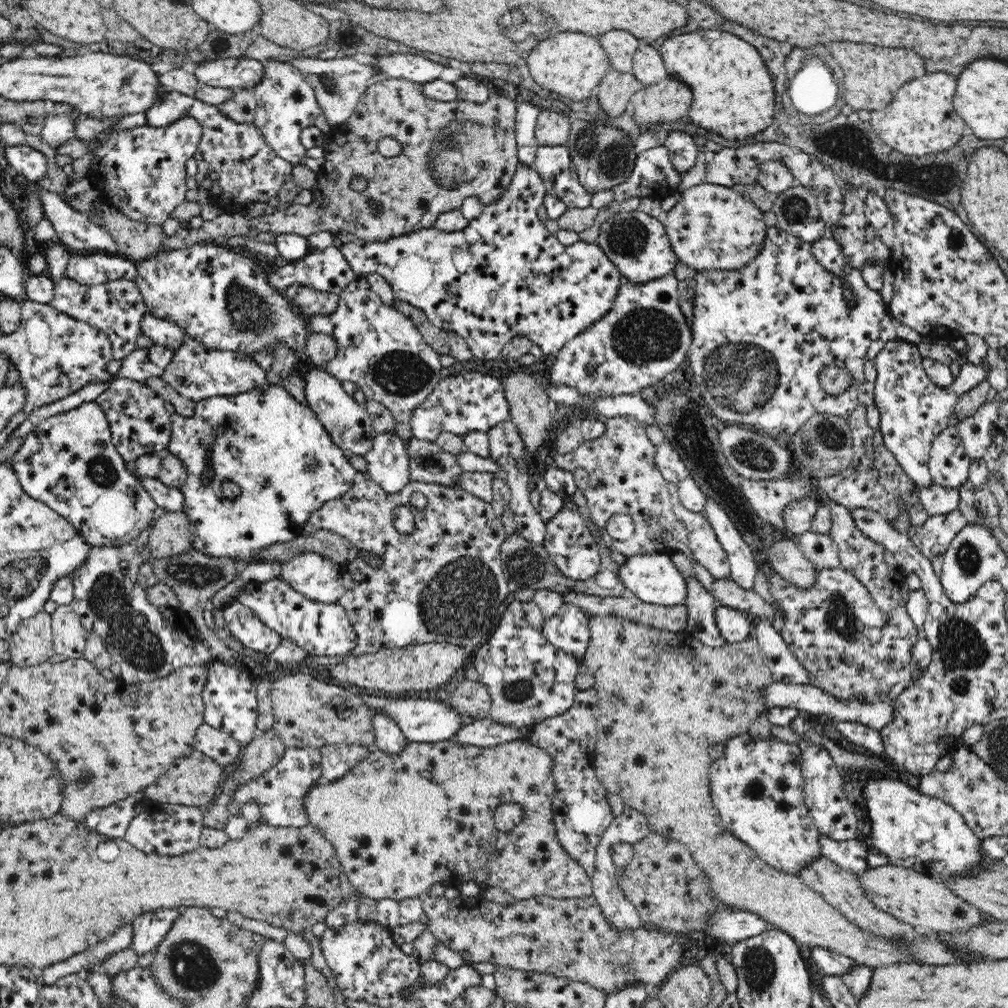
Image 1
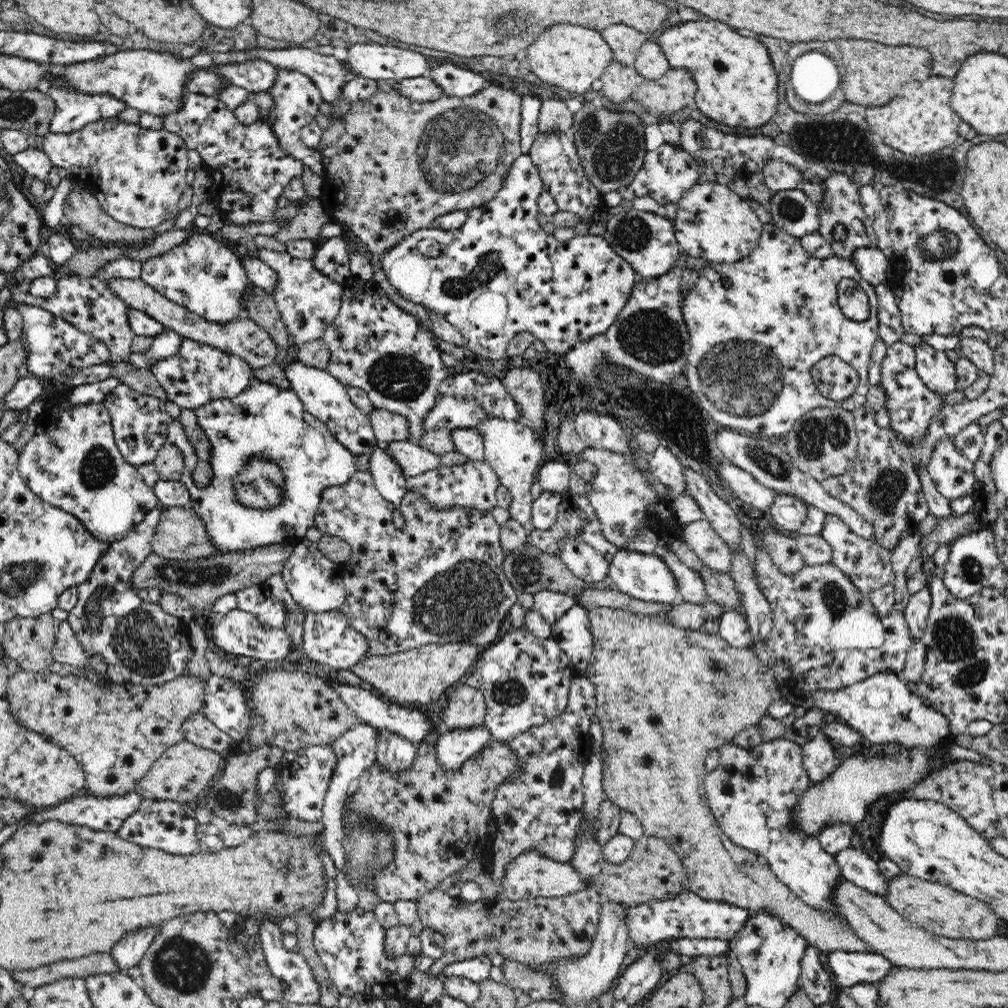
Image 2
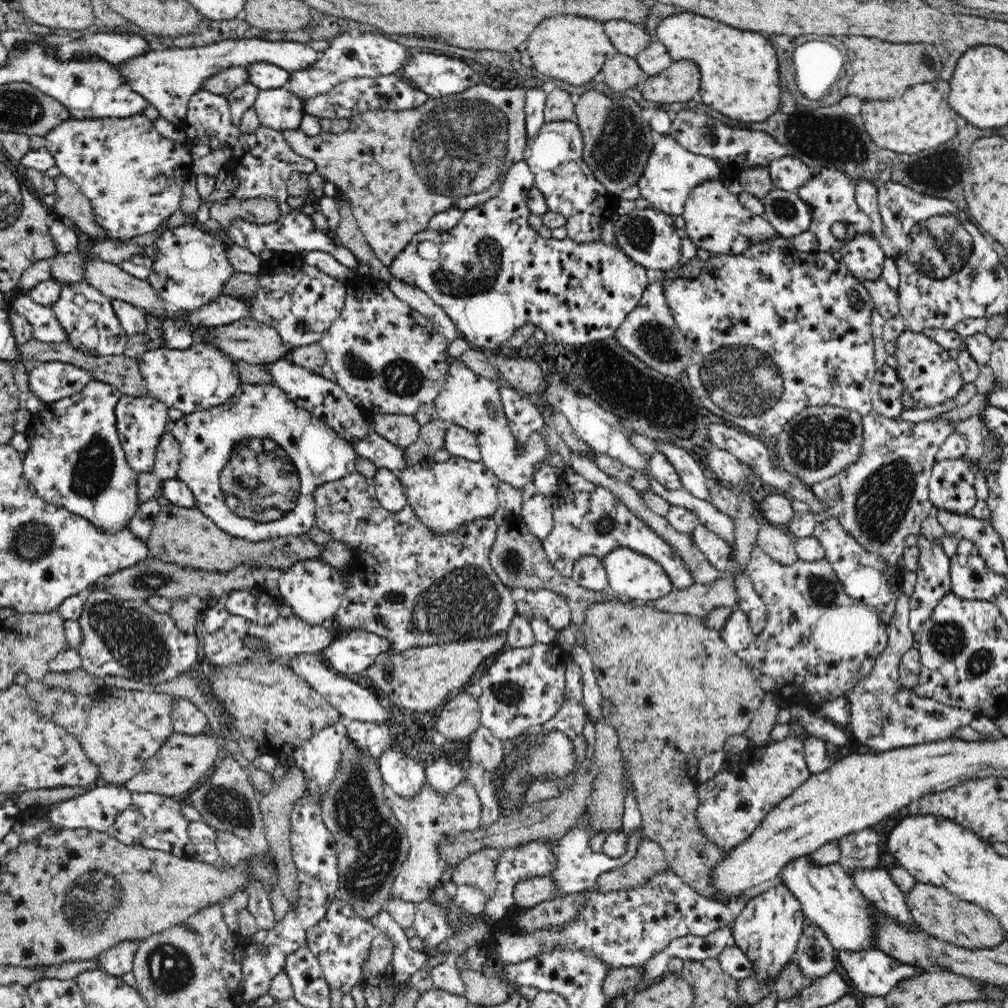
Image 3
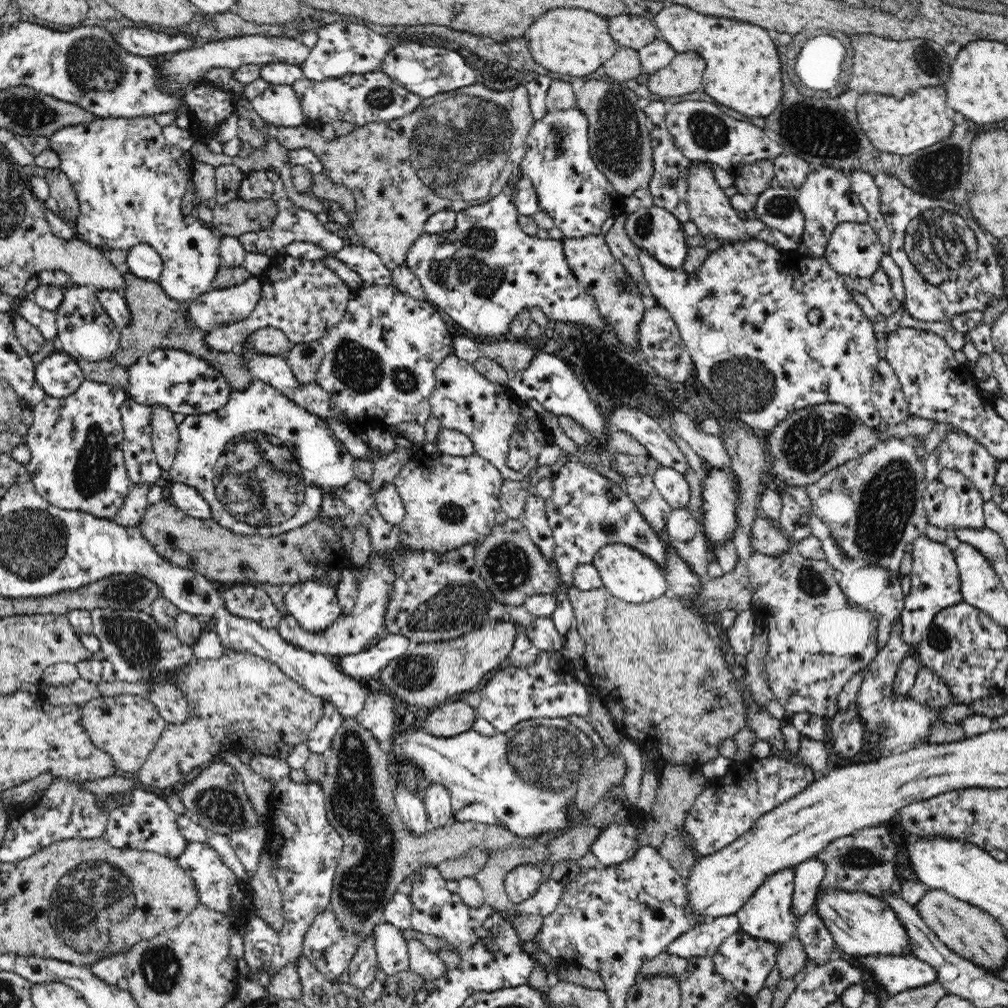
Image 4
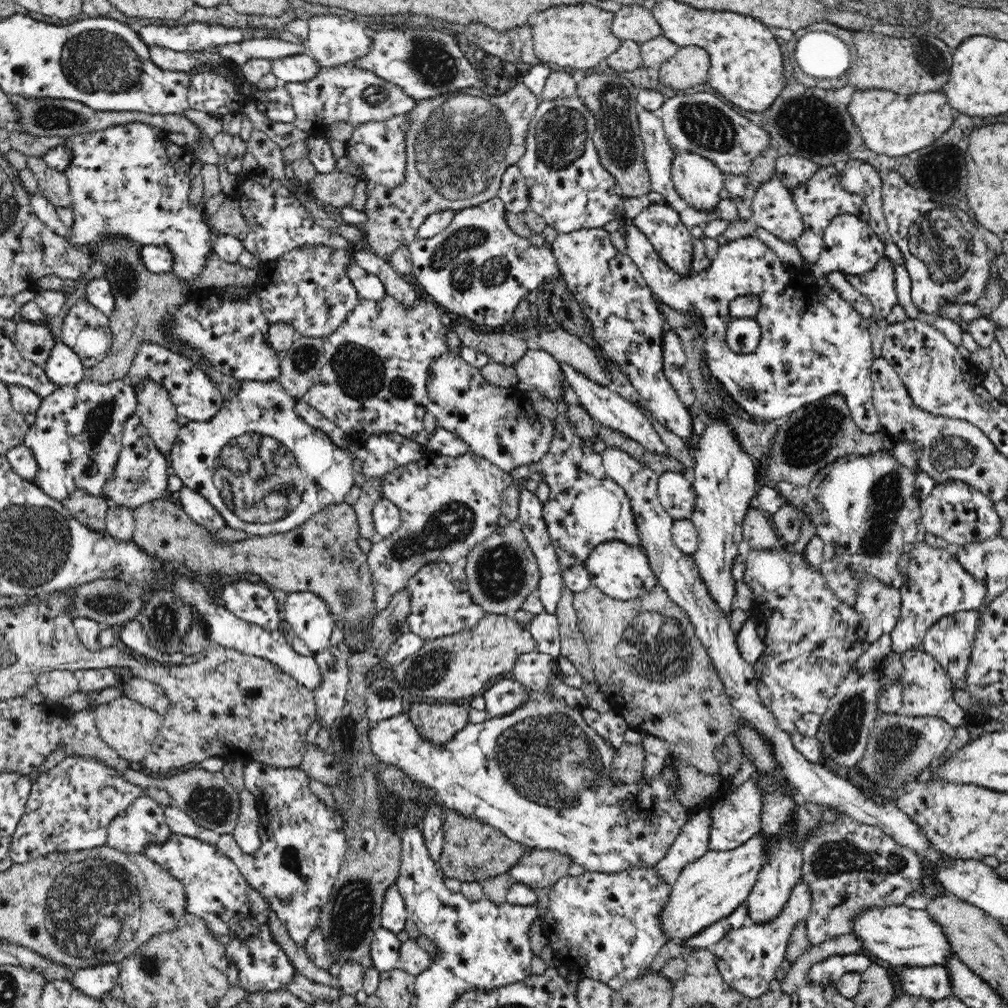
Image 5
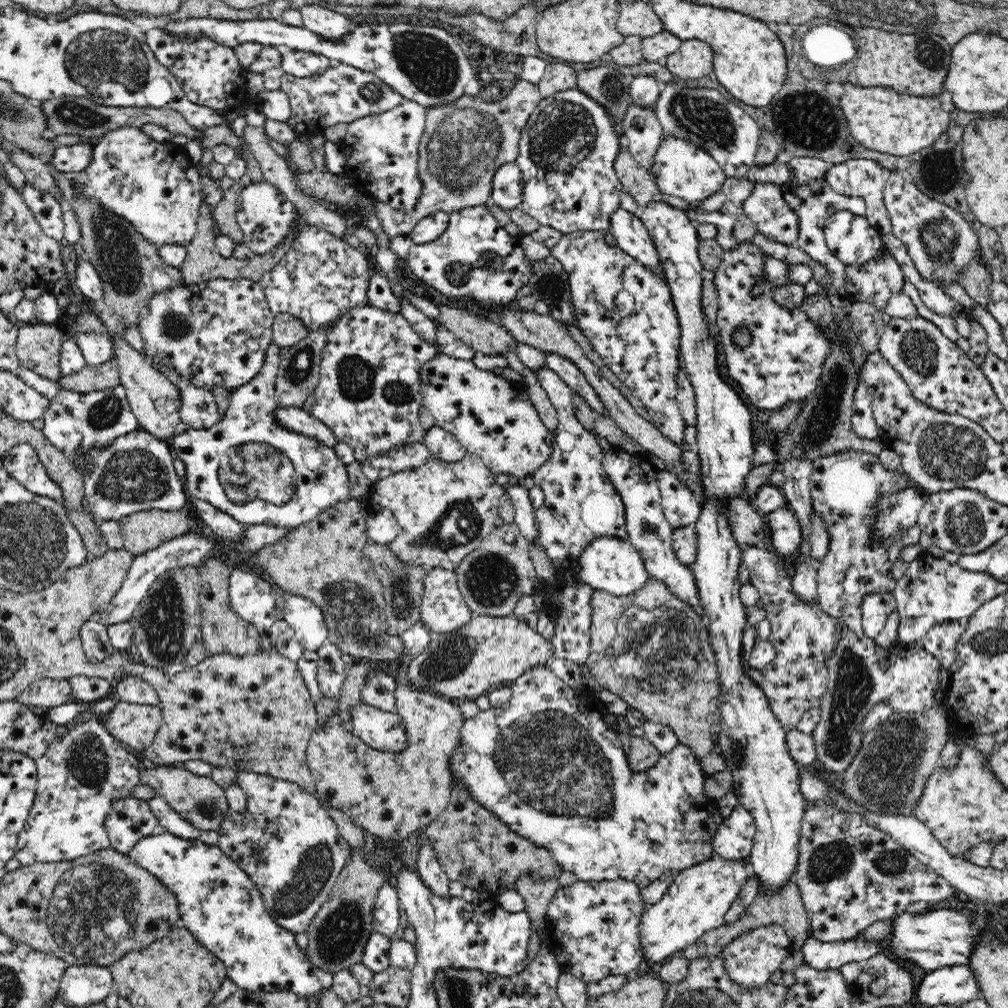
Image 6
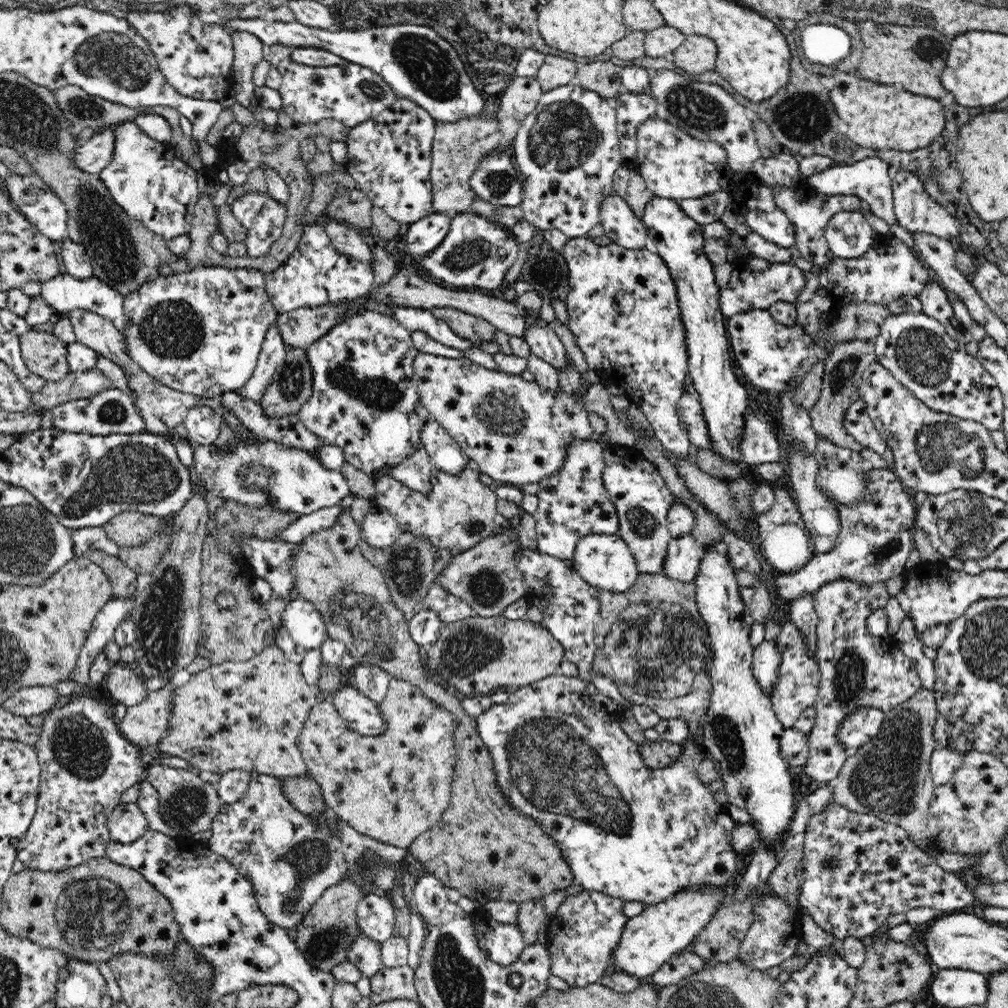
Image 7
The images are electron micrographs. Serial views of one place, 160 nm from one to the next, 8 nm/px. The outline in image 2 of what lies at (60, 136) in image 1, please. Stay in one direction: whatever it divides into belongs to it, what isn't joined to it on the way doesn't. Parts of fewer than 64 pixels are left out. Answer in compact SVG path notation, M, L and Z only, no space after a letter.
M56 79L47 93L55 106L54 116L48 126L52 134L70 134L90 123L116 117L126 108L126 103L108 94L85 96L58 84L62 84L62 81Z

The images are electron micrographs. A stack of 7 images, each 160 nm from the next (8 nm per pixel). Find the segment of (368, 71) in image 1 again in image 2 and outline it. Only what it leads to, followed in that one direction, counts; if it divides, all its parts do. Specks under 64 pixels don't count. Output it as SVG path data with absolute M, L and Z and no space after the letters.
M251 46L247 51L244 51L244 54L246 54L249 59L256 58L264 60L273 64L275 67L295 70L300 72L300 74L306 75L306 78L309 78L309 80L318 87L318 90L321 92L323 103L329 104L329 106L333 106L333 108L336 108L336 102L341 101L344 85L356 76L355 72L346 62L337 60L333 55L323 55L316 52L316 50L301 46L276 50L257 49Z

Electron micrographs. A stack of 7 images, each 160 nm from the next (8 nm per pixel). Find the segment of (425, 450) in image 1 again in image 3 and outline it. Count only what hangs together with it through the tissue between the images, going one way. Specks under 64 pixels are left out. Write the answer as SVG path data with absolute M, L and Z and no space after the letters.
M371 432L366 440L352 445L358 456L366 457L377 467L383 466L396 473L401 473L412 466L407 462L404 448L392 444L374 432Z

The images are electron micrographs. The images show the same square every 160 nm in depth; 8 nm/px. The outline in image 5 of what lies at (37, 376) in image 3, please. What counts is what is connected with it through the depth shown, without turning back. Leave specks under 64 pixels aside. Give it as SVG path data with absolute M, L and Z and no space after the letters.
M62 341L54 349L43 369L46 377L54 383L54 388L76 386L86 376L86 370L80 358Z

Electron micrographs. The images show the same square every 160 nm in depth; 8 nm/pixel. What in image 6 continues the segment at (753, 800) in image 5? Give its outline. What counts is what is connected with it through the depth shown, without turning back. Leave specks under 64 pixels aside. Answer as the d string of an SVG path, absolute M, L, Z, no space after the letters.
M738 804L733 812L723 818L713 837L716 855L728 860L748 858L756 835L755 820L746 807Z

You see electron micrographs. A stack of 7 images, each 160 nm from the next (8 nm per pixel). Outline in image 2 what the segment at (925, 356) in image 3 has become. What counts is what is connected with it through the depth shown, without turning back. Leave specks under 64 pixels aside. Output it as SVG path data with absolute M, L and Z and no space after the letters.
M924 342L914 346L914 351L916 371L930 390L942 395L955 390L955 364L948 360L946 352L935 350Z

